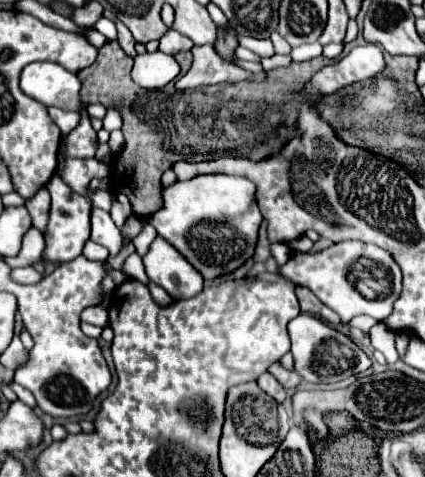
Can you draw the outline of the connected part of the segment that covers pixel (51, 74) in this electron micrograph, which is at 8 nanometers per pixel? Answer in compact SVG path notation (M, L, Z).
M32 62L22 70L20 88L42 102L44 106L56 106L62 110L80 112L84 108L80 100L80 80L56 62Z

